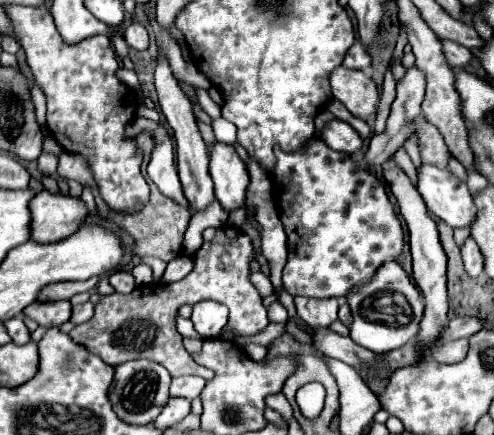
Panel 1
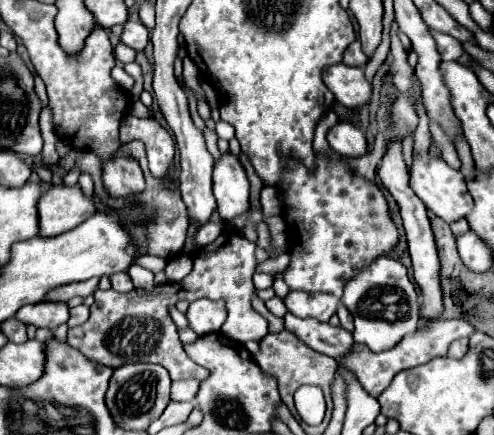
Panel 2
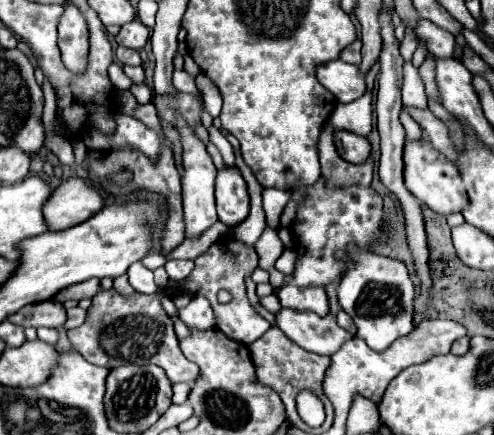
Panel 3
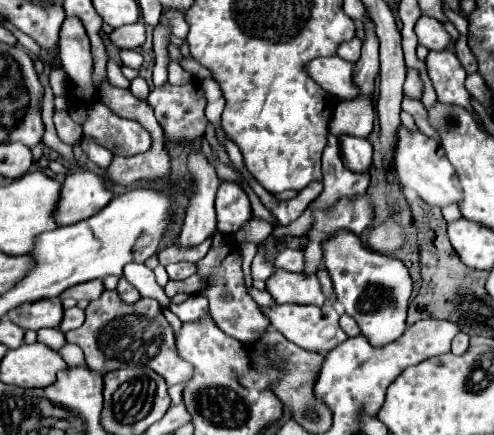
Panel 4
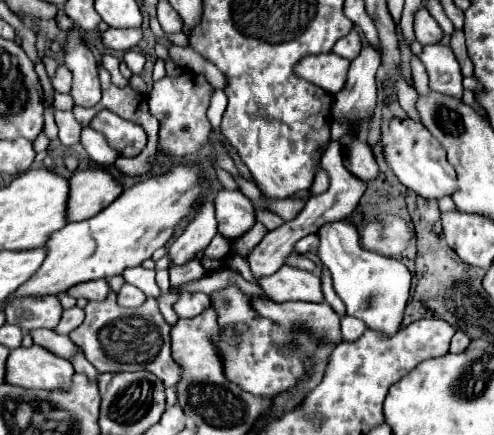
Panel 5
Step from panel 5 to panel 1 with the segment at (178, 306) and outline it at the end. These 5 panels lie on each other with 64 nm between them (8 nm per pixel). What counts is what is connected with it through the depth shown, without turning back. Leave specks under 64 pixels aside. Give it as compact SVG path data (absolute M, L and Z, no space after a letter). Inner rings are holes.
M198 302L194 304L194 312L192 318L194 328L198 330L198 334L202 334L204 338L212 338L212 336L220 336L222 328L226 326L228 320L228 308L224 308L218 302Z

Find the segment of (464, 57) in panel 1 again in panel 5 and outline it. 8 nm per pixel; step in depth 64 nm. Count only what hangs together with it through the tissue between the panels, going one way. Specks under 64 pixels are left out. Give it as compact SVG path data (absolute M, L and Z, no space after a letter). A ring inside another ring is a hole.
M420 8L416 12L414 32L416 32L416 40L422 46L426 46L426 44L440 44L442 38L444 38L442 28L438 26L438 22L432 18L432 14L426 8Z

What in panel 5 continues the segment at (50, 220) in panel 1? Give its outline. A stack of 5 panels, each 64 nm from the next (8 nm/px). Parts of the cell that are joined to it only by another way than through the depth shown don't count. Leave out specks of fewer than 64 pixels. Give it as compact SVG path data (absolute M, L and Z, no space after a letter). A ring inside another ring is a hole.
M76 170L70 178L66 202L68 222L88 220L102 212L122 194L120 184L104 170Z

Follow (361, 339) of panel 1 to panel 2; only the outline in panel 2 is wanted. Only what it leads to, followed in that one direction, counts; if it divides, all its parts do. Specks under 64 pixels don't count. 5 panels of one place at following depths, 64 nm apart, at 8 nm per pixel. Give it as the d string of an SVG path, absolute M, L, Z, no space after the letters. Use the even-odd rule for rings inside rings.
M382 256L370 268L364 268L360 278L352 278L342 294L342 304L354 316L354 342L368 346L372 352L394 348L404 336L414 334L418 328L418 294L408 278L406 268L388 256Z

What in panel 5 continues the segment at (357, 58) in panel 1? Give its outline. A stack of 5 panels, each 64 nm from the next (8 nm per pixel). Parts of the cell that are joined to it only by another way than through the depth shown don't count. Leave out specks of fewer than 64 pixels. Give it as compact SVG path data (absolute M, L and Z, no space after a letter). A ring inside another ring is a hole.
M352 30L348 36L340 38L340 40L334 44L332 52L334 52L334 54L338 54L338 56L342 56L342 58L354 60L354 58L360 54L360 48L362 48L360 36L358 36L358 32L356 32L356 30Z

